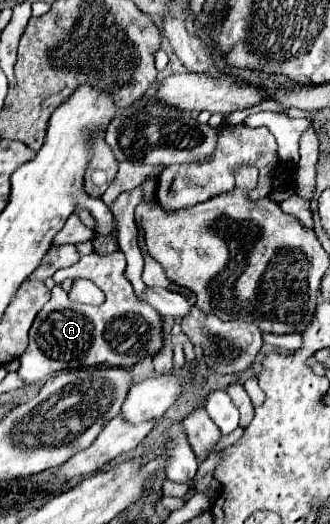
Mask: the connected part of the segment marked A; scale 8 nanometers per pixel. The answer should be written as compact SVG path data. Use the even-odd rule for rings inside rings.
M114 251L106 257L90 253L86 257L80 257L76 265L58 269L54 273L56 287L52 289L52 299L36 315L30 329L30 345L20 357L22 365L18 369L18 375L24 379L24 383L36 383L56 371L66 369L84 369L96 365L132 367L140 359L154 357L156 353L160 353L164 345L162 317L152 307L136 301L132 283L124 277L124 269L124 253ZM66 277L90 279L104 291L106 303L98 307L72 303L66 291L60 287L60 281L64 281Z

